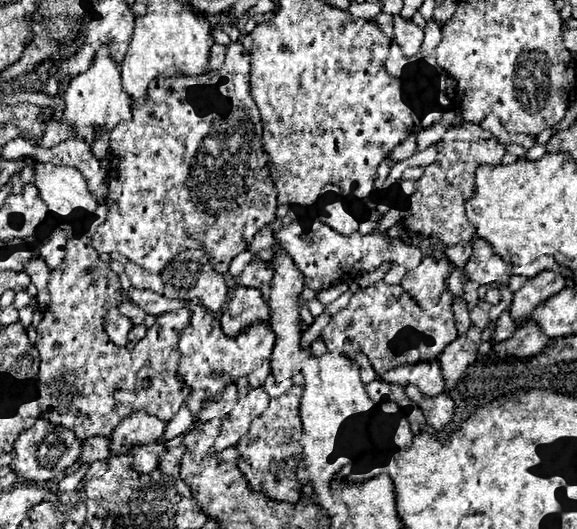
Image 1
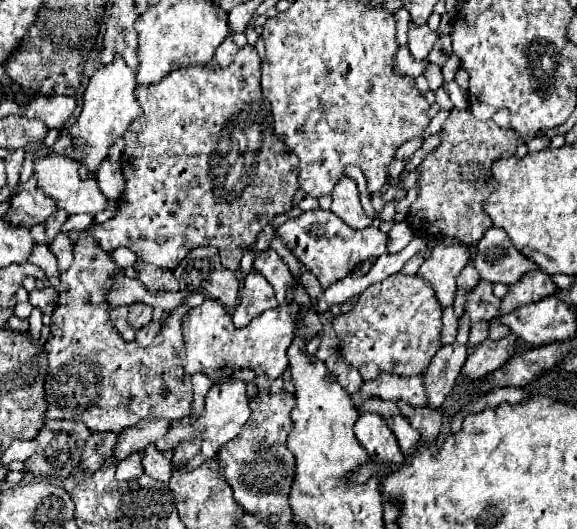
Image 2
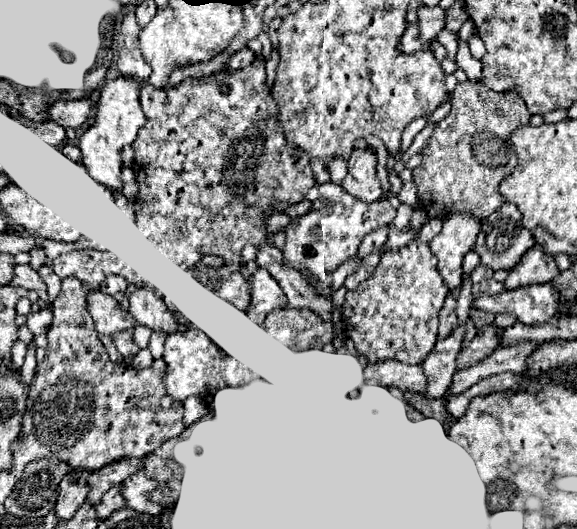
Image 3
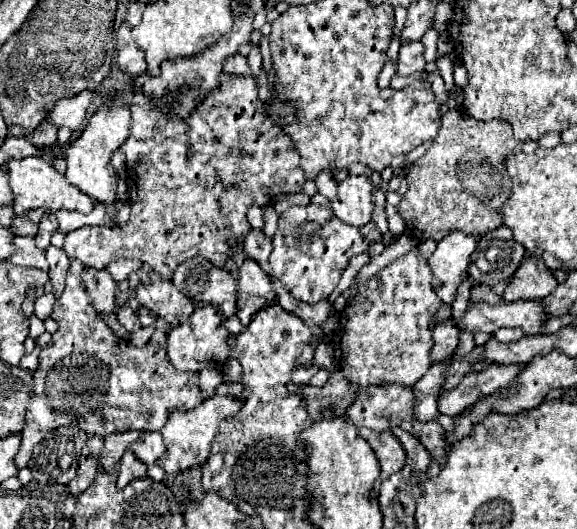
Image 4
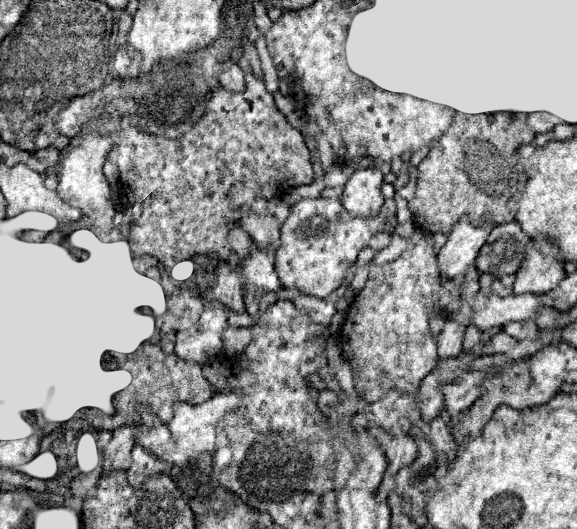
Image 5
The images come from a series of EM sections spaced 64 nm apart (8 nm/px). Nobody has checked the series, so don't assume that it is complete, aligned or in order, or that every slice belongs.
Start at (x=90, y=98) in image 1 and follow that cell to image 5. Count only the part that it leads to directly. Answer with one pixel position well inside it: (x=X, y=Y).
(x=82, y=183)

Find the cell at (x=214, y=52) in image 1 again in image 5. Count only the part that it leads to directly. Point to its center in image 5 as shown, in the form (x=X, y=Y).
(x=232, y=78)

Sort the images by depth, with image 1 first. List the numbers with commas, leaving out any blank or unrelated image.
1, 2, 3, 4, 5

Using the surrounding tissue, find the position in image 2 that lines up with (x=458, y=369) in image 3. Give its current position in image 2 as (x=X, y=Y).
(x=456, y=385)

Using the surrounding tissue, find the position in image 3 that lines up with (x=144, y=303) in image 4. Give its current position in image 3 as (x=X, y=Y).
(x=136, y=326)

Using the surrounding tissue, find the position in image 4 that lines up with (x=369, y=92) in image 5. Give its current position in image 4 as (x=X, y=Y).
(x=360, y=98)

